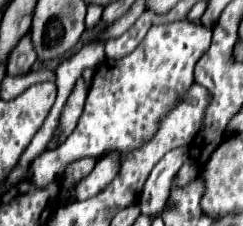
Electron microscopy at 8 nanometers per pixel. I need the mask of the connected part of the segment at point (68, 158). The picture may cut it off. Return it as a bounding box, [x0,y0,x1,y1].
[30,21,212,187]

